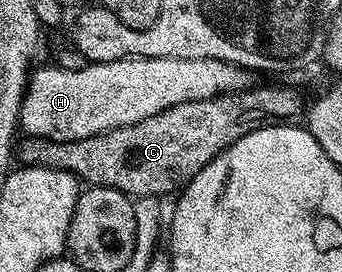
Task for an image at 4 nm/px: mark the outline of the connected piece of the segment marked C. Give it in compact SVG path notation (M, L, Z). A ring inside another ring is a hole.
M250 86L244 92L228 92L225 96L216 96L210 100L200 100L199 102L183 102L179 106L171 106L167 110L163 110L159 114L151 114L151 118L143 118L143 122L135 122L131 126L123 126L122 128L108 128L106 132L95 134L91 138L79 138L78 140L38 140L36 138L26 139L25 145L20 145L19 156L22 156L24 163L29 166L36 166L38 168L54 168L55 170L63 170L76 176L78 181L84 182L89 186L96 186L98 188L114 188L119 190L124 196L136 198L139 196L155 196L164 198L168 192L176 193L178 190L185 187L191 182L191 178L195 178L195 174L199 174L199 170L203 170L203 166L207 166L207 162L211 162L217 157L220 152L227 150L235 142L239 142L239 138L243 138L247 134L251 134L260 128L270 128L276 124L292 124L296 125L297 120L306 115L307 104L306 101L301 101L299 93L291 88L256 88Z

